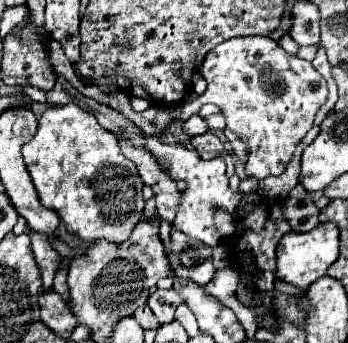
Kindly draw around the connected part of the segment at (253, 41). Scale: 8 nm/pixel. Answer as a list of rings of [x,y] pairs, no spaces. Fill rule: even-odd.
[[[249,35],[227,39],[205,55],[199,73],[207,81],[207,91],[197,101],[185,105],[179,119],[185,121],[203,103],[217,105],[227,121],[227,129],[247,145],[245,173],[255,179],[285,171],[295,147],[313,127],[317,111],[327,101],[327,81],[311,61],[285,53],[271,37]]]

